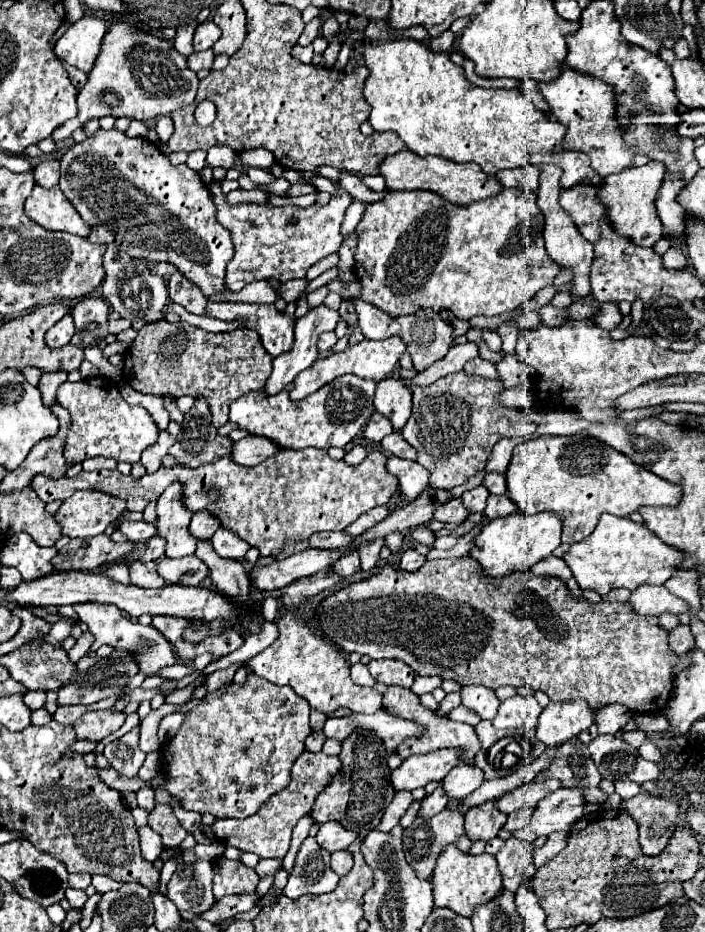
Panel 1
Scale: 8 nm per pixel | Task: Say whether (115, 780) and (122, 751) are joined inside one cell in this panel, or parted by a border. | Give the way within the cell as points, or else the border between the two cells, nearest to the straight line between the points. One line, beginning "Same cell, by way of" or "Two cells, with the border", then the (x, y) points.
Two cells, with the border (110, 766), (113, 769), (115, 769), (115, 771), (118, 771), (123, 775), (129, 776), (130, 778), (138, 776)

